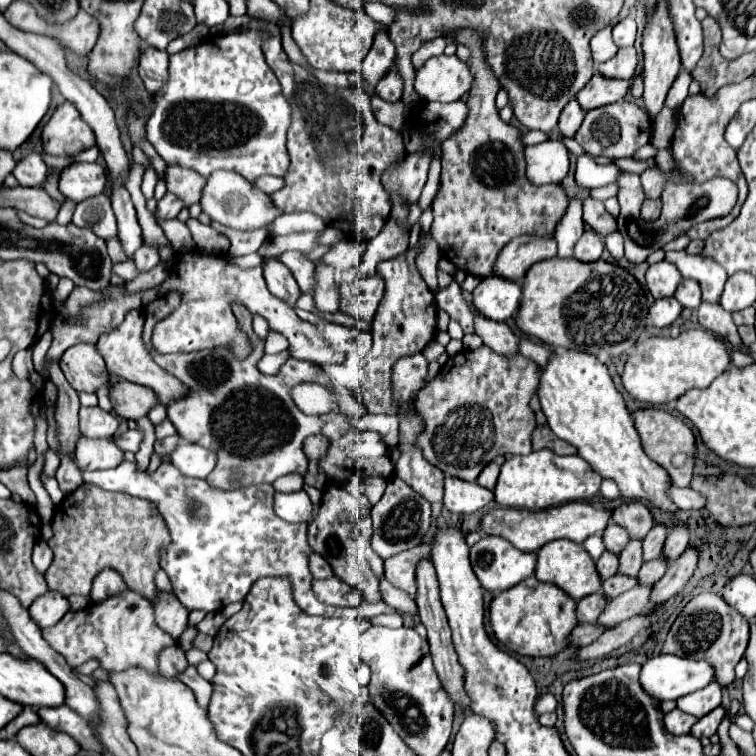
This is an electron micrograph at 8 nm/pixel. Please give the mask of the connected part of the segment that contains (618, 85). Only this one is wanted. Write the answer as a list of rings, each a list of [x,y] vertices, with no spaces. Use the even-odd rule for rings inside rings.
[[[596,72],[592,76],[592,80],[576,94],[576,100],[578,100],[580,108],[584,112],[588,112],[588,110],[594,110],[594,108],[608,106],[608,104],[624,100],[628,88],[630,88],[628,82],[604,78],[602,74]]]

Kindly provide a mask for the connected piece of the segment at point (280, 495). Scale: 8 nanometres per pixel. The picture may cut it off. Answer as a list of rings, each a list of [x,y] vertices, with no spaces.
[[[304,490],[276,492],[274,510],[286,522],[308,522],[312,518],[312,502]]]

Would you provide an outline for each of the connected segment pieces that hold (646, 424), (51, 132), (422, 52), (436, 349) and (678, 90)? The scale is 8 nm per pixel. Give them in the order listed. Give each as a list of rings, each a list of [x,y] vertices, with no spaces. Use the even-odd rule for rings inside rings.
[[[646,408],[646,410],[634,410],[632,412],[634,426],[642,438],[642,448],[648,456],[652,456],[660,466],[664,466],[674,482],[674,486],[688,486],[692,480],[692,466],[694,466],[694,434],[692,430],[682,422],[682,418],[676,418],[668,414],[666,410],[658,408]]]
[[[64,102],[42,128],[42,148],[50,156],[72,156],[96,144],[92,128],[82,122],[78,110]]]
[[[444,36],[424,42],[424,44],[420,46],[420,50],[416,50],[416,54],[412,56],[412,64],[414,64],[414,68],[420,68],[420,66],[422,66],[428,58],[432,58],[432,56],[440,56],[440,54],[444,52],[446,44],[448,44],[448,42],[446,42]]]
[[[434,338],[434,340],[432,340],[430,344],[428,344],[428,346],[426,346],[424,350],[422,350],[422,354],[426,356],[426,360],[428,360],[428,362],[432,362],[432,360],[436,360],[436,358],[438,358],[438,356],[442,356],[444,352],[446,352],[445,347],[442,346],[438,342],[438,340],[436,340],[436,338]]]
[[[682,70],[682,72],[678,74],[678,78],[674,80],[674,84],[672,84],[672,88],[670,88],[668,96],[666,96],[666,106],[668,106],[668,108],[678,110],[678,108],[682,106],[682,102],[684,102],[686,96],[688,96],[690,80],[692,80],[692,78],[690,78],[690,74],[688,74],[686,70]]]

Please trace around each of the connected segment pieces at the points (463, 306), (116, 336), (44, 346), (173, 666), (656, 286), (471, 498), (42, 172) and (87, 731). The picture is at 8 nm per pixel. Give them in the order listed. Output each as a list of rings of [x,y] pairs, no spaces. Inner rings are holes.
[[[452,282],[448,288],[440,290],[436,294],[436,302],[438,302],[438,308],[446,310],[452,316],[452,320],[456,320],[462,326],[464,334],[474,332],[474,318],[472,318],[468,302],[464,300],[464,296],[458,288],[458,282]]]
[[[132,310],[126,314],[124,322],[120,324],[120,328],[112,330],[110,334],[104,334],[100,336],[96,348],[100,352],[100,356],[104,358],[106,362],[106,368],[124,378],[124,380],[130,380],[130,382],[136,382],[136,384],[142,384],[142,386],[148,386],[150,390],[154,390],[156,398],[168,406],[170,402],[178,400],[178,398],[184,398],[188,394],[188,386],[184,386],[184,382],[180,382],[178,378],[174,378],[172,374],[168,374],[166,370],[162,370],[150,356],[150,352],[146,350],[144,342],[142,342],[142,326],[144,326],[144,318],[138,310]]]
[[[51,331],[45,332],[36,344],[32,347],[32,359],[34,368],[37,372],[42,372],[44,369],[44,359],[46,353],[51,346],[52,342],[52,333]]]
[[[178,644],[162,648],[158,656],[160,656],[158,668],[164,676],[178,676],[178,672],[184,670],[184,666],[188,666],[188,660],[184,656],[184,648]]]
[[[658,262],[654,266],[648,268],[646,272],[646,290],[654,296],[654,300],[658,298],[666,298],[666,296],[674,296],[676,286],[680,284],[682,276],[676,270],[676,266],[672,266],[670,262]]]
[[[446,476],[444,508],[454,514],[472,514],[494,500],[494,492],[482,488],[476,482],[466,482],[454,476]]]
[[[30,154],[20,160],[12,172],[20,186],[42,186],[48,176],[48,166],[44,164],[40,154]]]
[[[66,704],[56,706],[56,708],[38,708],[38,716],[52,730],[58,730],[58,732],[64,732],[64,734],[76,738],[80,748],[94,750],[94,752],[102,754],[102,746],[94,738],[90,724],[84,718],[80,718],[80,714],[76,714]]]

